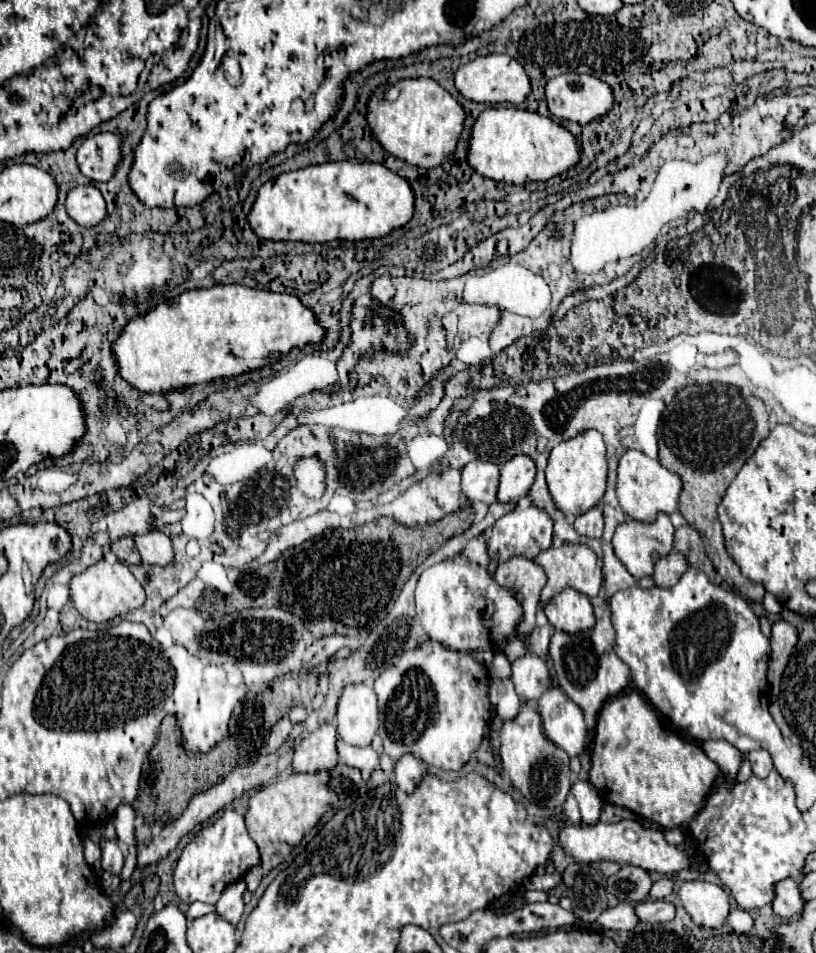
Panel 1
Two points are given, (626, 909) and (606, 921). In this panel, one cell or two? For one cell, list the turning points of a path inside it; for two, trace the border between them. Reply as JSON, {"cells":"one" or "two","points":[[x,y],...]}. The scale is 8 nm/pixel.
{"cells":"one","points":[[616,914]]}

